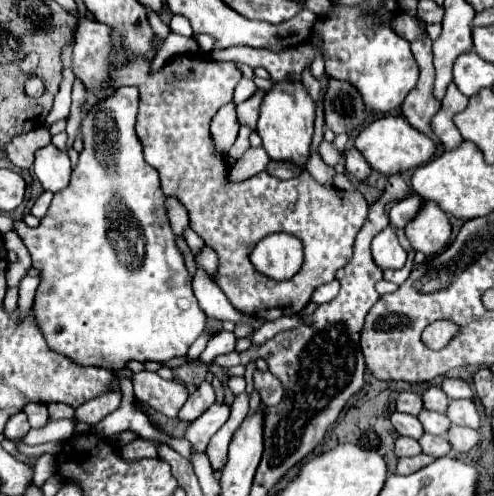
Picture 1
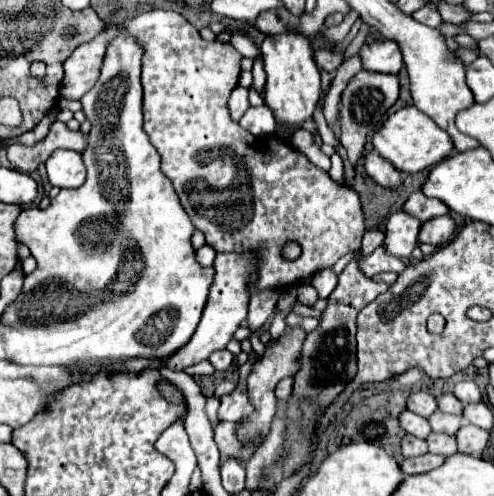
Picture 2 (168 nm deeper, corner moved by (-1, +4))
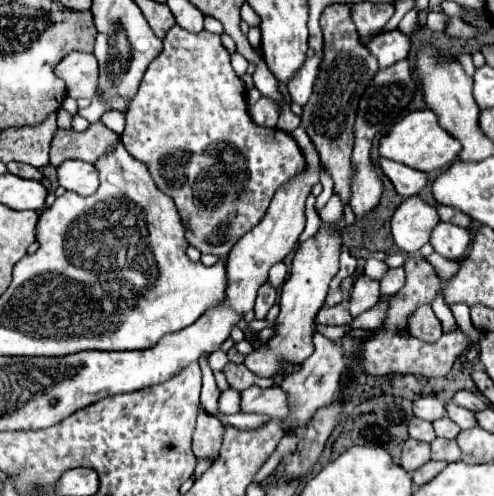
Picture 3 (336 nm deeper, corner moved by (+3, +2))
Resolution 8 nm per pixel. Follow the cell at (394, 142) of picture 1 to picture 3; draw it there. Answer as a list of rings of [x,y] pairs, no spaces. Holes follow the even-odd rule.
[[[430,109],[408,113],[402,121],[392,125],[392,129],[380,139],[382,157],[414,167],[418,171],[426,171],[426,173],[452,165],[458,159],[460,151],[462,151],[462,145],[458,143],[458,139],[450,137],[450,133],[438,125],[438,117]]]

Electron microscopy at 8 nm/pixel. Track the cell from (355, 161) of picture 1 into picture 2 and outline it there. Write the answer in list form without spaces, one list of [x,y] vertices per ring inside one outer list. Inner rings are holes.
[[[374,151],[364,155],[364,171],[368,173],[370,179],[374,179],[382,187],[396,187],[402,181],[400,173],[392,167],[392,163],[382,159]]]

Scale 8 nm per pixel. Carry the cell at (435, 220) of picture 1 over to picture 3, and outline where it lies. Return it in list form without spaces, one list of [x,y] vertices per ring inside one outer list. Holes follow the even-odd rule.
[[[438,223],[436,229],[432,231],[430,243],[432,243],[434,251],[440,253],[442,257],[452,259],[452,261],[460,261],[470,245],[470,231],[462,229],[458,225]]]

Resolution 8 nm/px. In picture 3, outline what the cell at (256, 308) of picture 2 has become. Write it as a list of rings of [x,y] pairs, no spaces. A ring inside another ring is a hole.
[[[276,263],[274,267],[270,267],[270,275],[268,275],[268,281],[272,287],[280,287],[286,279],[286,265],[284,263]]]

